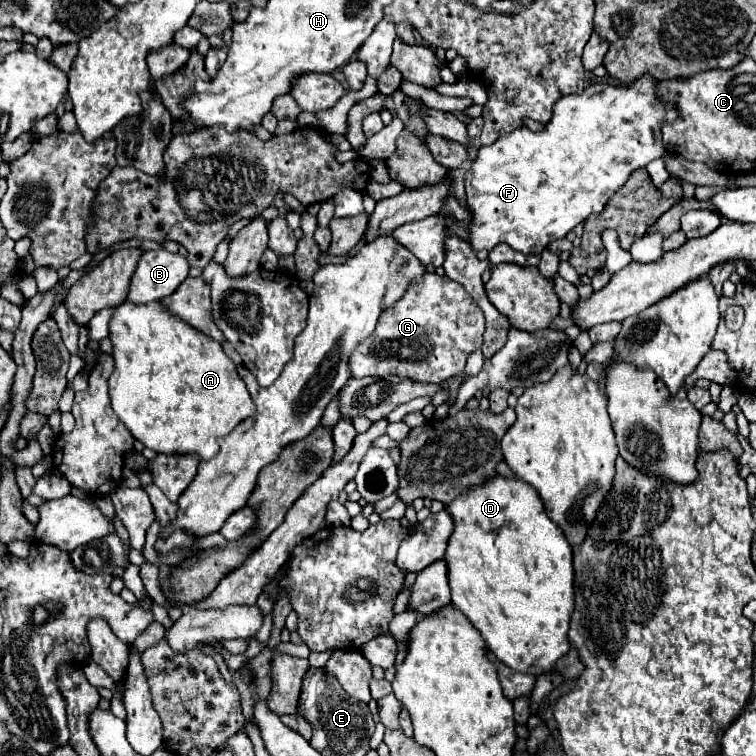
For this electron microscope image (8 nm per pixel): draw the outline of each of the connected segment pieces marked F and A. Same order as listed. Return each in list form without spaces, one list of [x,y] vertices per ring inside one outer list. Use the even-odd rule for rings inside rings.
[[[641,77],[639,81],[635,81],[629,87],[593,83],[581,95],[569,95],[569,97],[563,97],[561,101],[557,101],[557,105],[553,109],[553,117],[549,119],[549,123],[541,131],[531,131],[527,127],[521,127],[521,129],[515,129],[513,133],[501,133],[501,137],[493,145],[481,145],[477,151],[477,157],[473,159],[469,171],[465,173],[465,207],[471,213],[471,225],[469,225],[469,239],[467,241],[473,247],[473,251],[481,251],[481,249],[491,251],[495,245],[507,243],[511,249],[521,251],[525,255],[541,253],[549,245],[549,241],[563,239],[569,231],[573,231],[579,223],[583,223],[591,213],[601,213],[607,199],[613,197],[613,193],[629,179],[629,175],[635,169],[645,167],[647,163],[659,159],[665,153],[665,147],[661,143],[661,125],[665,121],[675,121],[677,111],[673,109],[673,105],[661,105],[661,101],[655,97],[655,83],[657,81],[653,77]]]
[[[125,301],[123,305],[119,305],[109,321],[109,339],[113,343],[113,361],[115,361],[115,367],[113,367],[113,373],[109,377],[109,397],[111,397],[111,407],[113,411],[119,415],[119,419],[129,427],[131,435],[135,439],[139,439],[145,447],[153,449],[155,453],[199,453],[201,459],[211,459],[219,453],[219,443],[217,439],[221,435],[229,435],[243,419],[247,419],[249,415],[255,413],[255,403],[243,383],[243,379],[239,377],[237,369],[235,369],[235,363],[225,355],[225,351],[221,349],[221,345],[217,341],[213,341],[209,335],[193,329],[191,325],[187,325],[183,319],[179,319],[175,313],[171,313],[169,309],[165,309],[165,305],[161,303],[141,303],[141,305],[135,305],[131,301]]]

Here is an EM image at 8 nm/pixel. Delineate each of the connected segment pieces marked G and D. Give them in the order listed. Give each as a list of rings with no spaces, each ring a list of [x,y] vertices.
[[[425,273],[421,281],[413,281],[405,291],[405,297],[393,305],[393,309],[385,309],[381,313],[375,333],[371,333],[357,349],[349,355],[349,371],[351,377],[389,377],[397,375],[401,379],[421,381],[421,383],[441,383],[459,371],[465,369],[467,357],[481,349],[485,331],[485,317],[479,305],[469,297],[469,293],[449,277],[439,277],[437,273]]]
[[[497,475],[493,481],[485,481],[485,485],[477,485],[477,489],[461,495],[445,505],[445,511],[453,517],[453,533],[445,553],[451,603],[481,631],[499,661],[521,673],[547,673],[571,649],[567,641],[573,611],[571,545],[563,531],[547,517],[539,493],[519,477]]]

